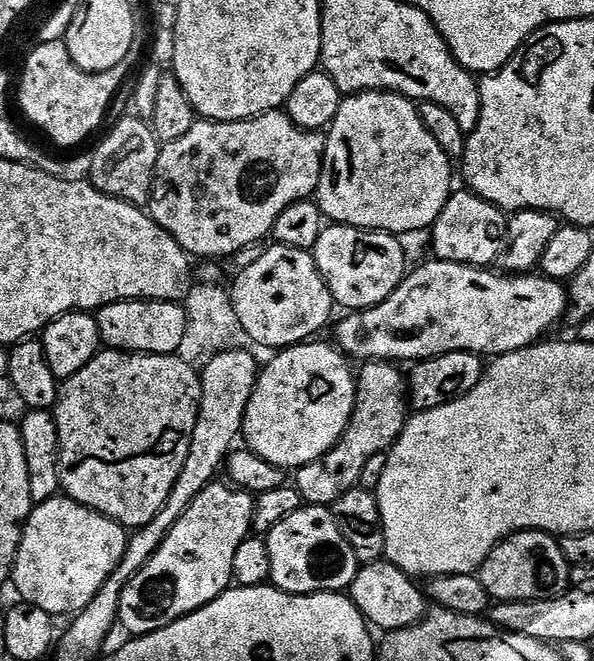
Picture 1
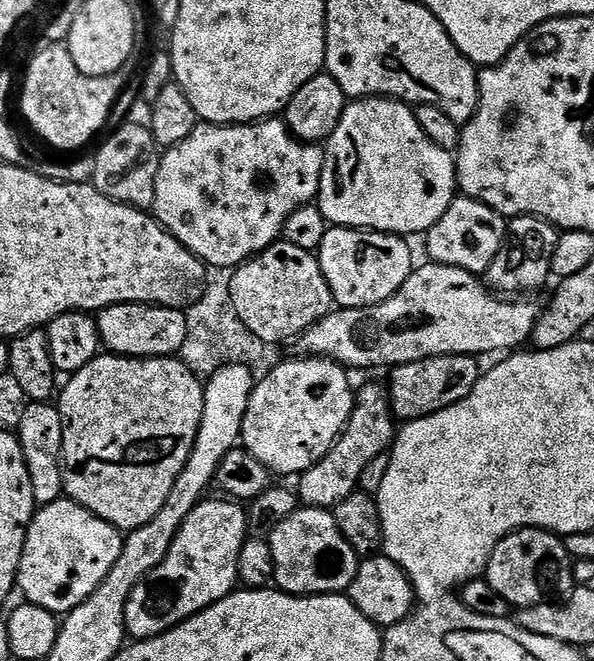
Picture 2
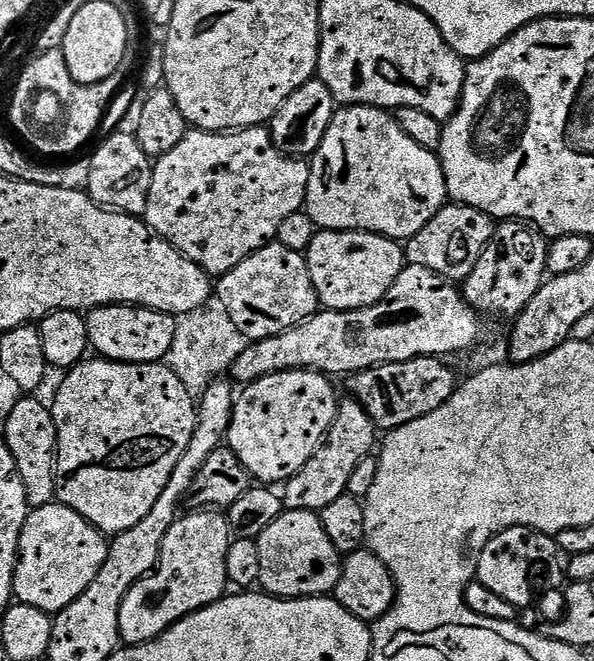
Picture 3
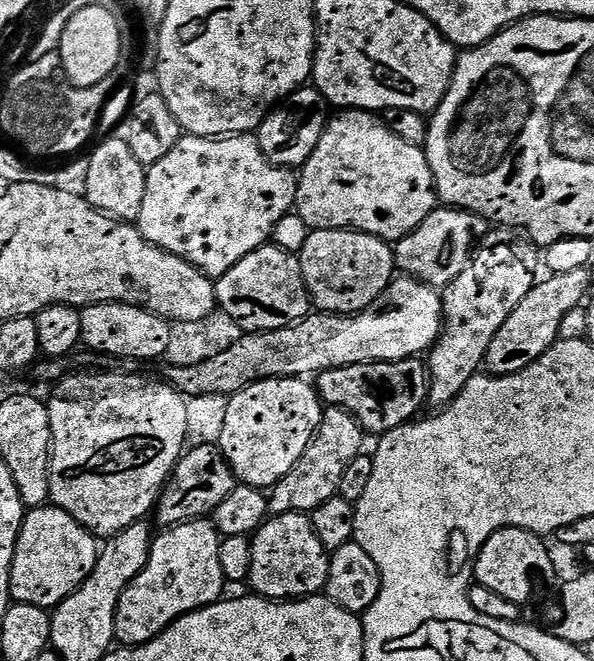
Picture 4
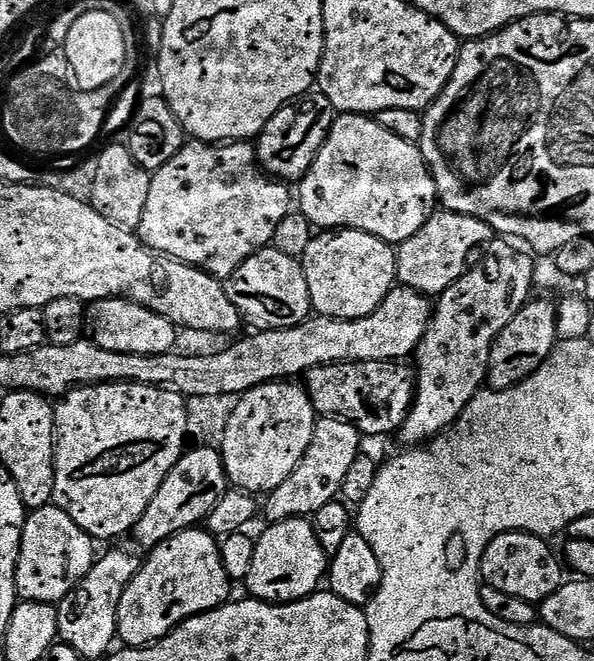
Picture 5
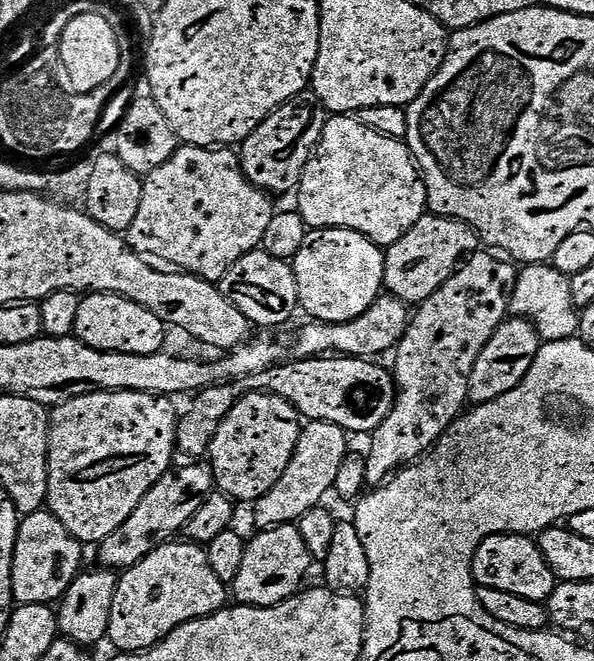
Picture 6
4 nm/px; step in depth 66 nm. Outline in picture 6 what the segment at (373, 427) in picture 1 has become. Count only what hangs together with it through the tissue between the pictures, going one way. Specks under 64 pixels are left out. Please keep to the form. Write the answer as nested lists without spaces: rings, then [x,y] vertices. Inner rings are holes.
[[[314,420],[300,429],[298,446],[290,458],[290,466],[274,482],[272,489],[260,500],[255,501],[256,528],[276,528],[279,524],[296,524],[302,514],[311,508],[319,508],[325,503],[324,495],[331,493],[335,478],[341,469],[342,460],[350,451],[350,436],[337,424]]]

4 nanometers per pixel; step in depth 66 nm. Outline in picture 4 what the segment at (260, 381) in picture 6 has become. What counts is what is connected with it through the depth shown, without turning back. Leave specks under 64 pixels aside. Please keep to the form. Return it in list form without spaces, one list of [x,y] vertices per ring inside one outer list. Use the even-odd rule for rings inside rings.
[[[420,358],[331,368],[319,373],[318,380],[323,403],[345,408],[368,434],[383,434],[415,421],[420,414],[416,412],[423,410],[424,403],[429,403],[432,386],[428,365]]]

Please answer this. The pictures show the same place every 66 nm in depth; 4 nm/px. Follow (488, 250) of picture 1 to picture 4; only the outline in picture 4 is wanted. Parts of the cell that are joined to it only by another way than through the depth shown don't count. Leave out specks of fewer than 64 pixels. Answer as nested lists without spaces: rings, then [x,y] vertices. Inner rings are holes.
[[[451,206],[437,207],[436,211],[430,213],[414,231],[406,234],[395,245],[396,267],[401,273],[423,280],[425,284],[447,286],[451,284],[454,278],[458,278],[458,274],[462,274],[462,270],[466,270],[468,261],[474,255],[474,245],[477,243],[475,240],[479,236],[486,235],[488,228],[490,229],[489,221],[482,216],[477,216],[475,212],[465,212],[463,208],[453,208]]]

